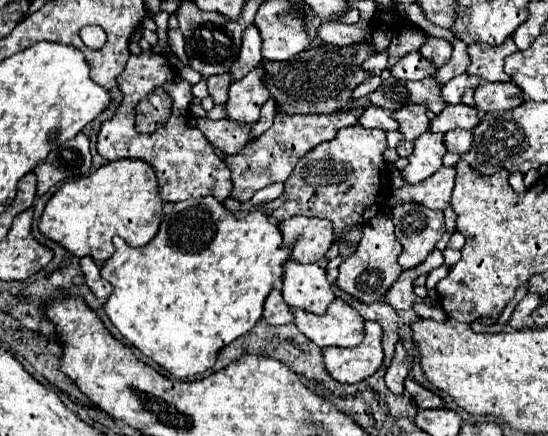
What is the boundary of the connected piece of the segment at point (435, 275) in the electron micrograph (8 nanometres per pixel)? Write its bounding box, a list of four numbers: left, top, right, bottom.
[426,264,449,290]

